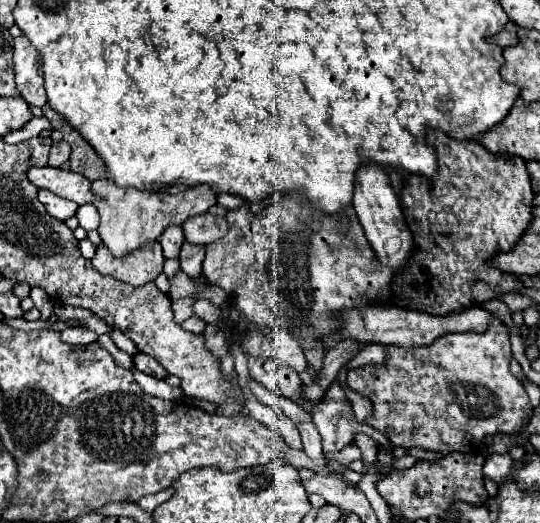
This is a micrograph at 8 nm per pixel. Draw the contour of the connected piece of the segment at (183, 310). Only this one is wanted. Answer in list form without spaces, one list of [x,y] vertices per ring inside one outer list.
[[[181,298],[181,300],[175,300],[175,302],[173,302],[174,321],[176,323],[181,324],[191,317],[191,314],[193,314],[193,310],[191,310],[193,300],[195,300],[195,298]]]

